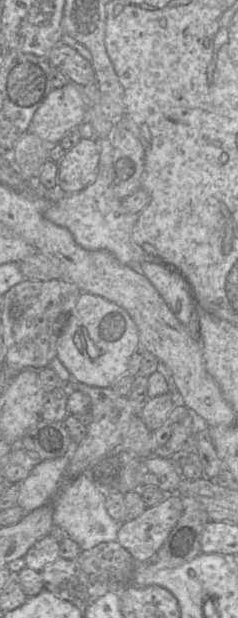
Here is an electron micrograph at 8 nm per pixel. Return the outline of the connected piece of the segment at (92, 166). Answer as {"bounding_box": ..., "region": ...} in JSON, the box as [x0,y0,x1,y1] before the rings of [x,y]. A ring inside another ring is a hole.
{"bounding_box":[58,138,99,194],"region":[[[81,138],[58,162],[58,185],[66,194],[79,192],[96,179],[99,145],[95,138]]]}

